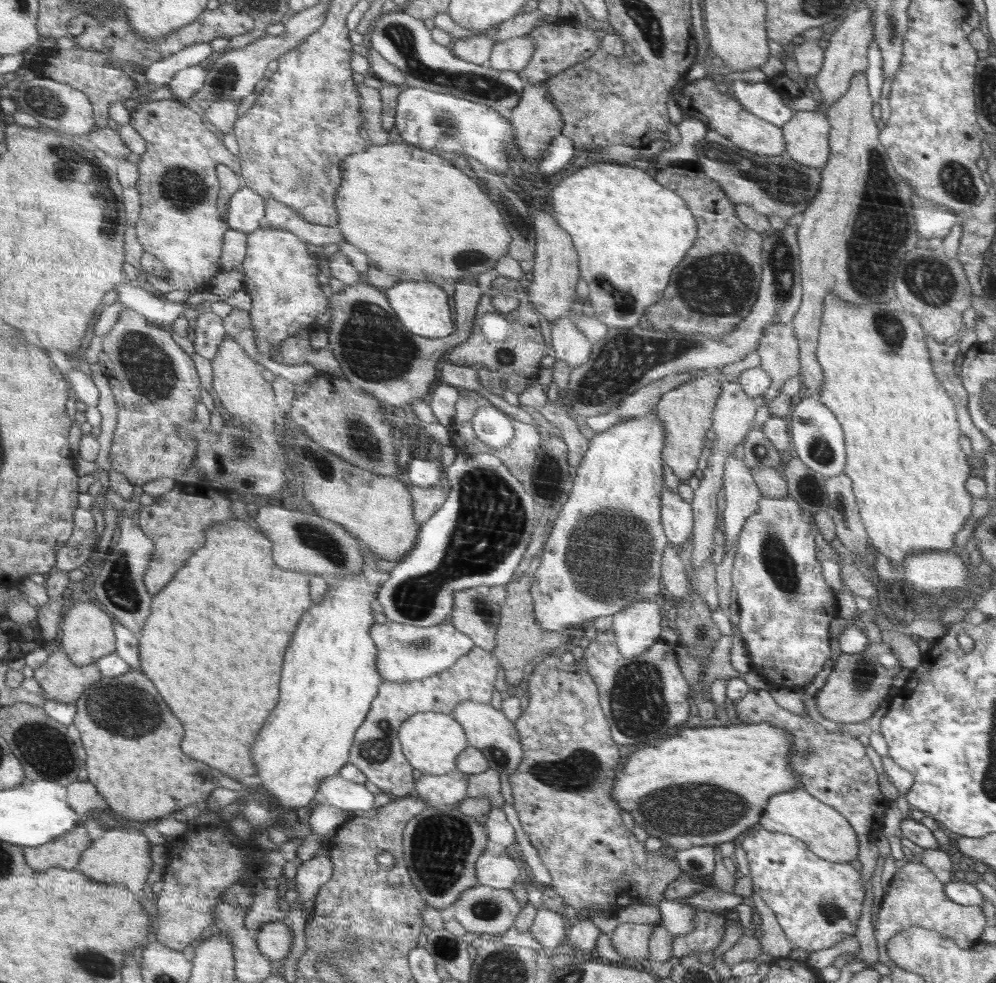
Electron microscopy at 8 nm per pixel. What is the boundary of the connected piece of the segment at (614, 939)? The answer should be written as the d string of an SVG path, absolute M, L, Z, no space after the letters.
M619 923L610 933L612 947L621 954L626 962L639 962L649 957L649 938L652 925Z

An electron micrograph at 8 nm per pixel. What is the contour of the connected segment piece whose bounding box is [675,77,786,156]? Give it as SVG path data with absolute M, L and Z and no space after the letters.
M708 77L686 82L686 85L681 87L679 97L675 100L682 114L698 118L708 129L730 138L738 148L744 148L748 152L756 152L764 156L778 156L786 152L786 140L781 127L762 120L762 117L754 116L754 113L749 110L744 110L736 102L736 98L724 102L718 92L710 92L716 85L716 82Z

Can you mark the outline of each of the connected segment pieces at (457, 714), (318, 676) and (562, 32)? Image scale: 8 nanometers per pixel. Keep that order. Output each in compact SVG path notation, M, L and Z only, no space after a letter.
M466 701L456 707L451 714L465 729L469 746L474 746L485 754L489 768L504 776L513 775L522 760L522 745L520 733L514 723L502 710L488 704Z
M363 571L357 572L357 574L353 574L352 576L347 576L346 578L338 578L336 585L331 586L327 593L324 595L323 601L320 602L320 604L313 604L310 607L310 612L306 612L306 616L302 616L302 624L298 624L298 632L294 632L294 644L290 644L290 652L286 652L286 668L282 670L282 704L278 704L278 708L274 708L274 716L270 716L270 724L266 724L266 728L262 728L262 736L258 736L258 748L254 748L254 760L258 760L257 765L257 776L262 781L262 786L259 786L259 788L264 788L266 792L268 792L266 795L272 795L272 798L276 801L276 804L279 809L282 808L282 810L288 810L293 811L296 809L300 809L300 806L306 806L310 802L312 802L312 798L314 798L314 794L316 794L316 788L320 788L320 784L326 780L326 778L330 778L331 776L337 775L338 771L341 770L342 767L345 766L347 763L347 760L349 759L349 750L353 743L353 738L355 737L356 730L359 729L359 726L364 722L364 719L366 718L366 715L368 714L368 711L370 710L372 701L377 698L377 692L380 690L380 684L383 680L383 677L381 676L381 673L378 669L378 648L376 647L376 643L373 640L372 635L370 635L370 630L372 630L374 624L376 624L376 620L374 620L374 616L370 614L370 602L372 600L375 600L377 598L377 592L378 592L378 586L375 586L374 588L370 588L368 586L368 582L364 582L366 578L364 578Z
M579 22L560 25L546 23L534 27L527 36L533 38L535 49L528 64L523 70L517 72L525 85L547 80L576 63L590 58L600 46L598 37L596 37L595 27L588 27L588 25L580 24Z

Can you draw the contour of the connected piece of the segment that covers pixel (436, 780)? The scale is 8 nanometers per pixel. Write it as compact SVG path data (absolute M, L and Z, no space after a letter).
M457 768L443 775L422 774L415 782L413 795L430 806L460 804L468 797L467 776Z

